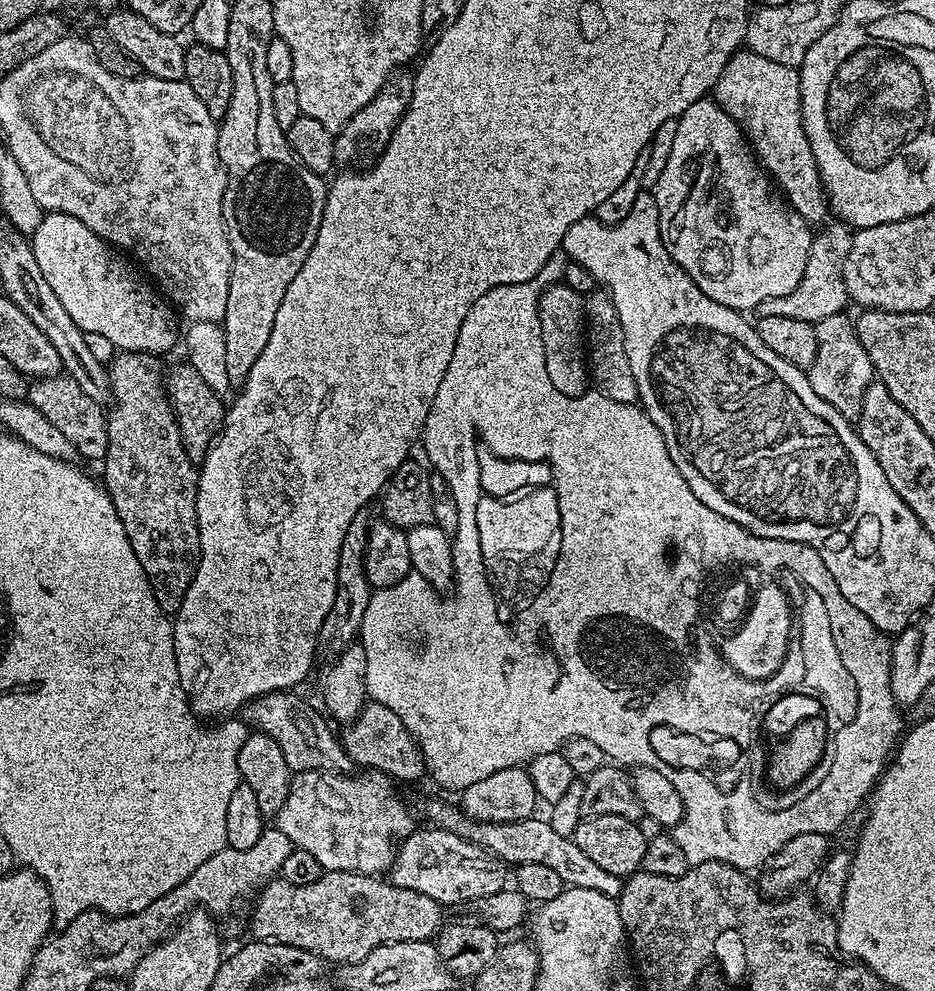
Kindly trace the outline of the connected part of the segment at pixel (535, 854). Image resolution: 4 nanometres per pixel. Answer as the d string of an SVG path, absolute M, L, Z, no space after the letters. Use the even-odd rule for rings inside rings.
M428 800L424 804L424 816L429 825L441 828L447 832L458 834L466 842L476 844L494 854L505 865L515 866L526 862L538 862L542 866L551 866L560 877L564 885L582 890L598 890L598 894L616 898L622 887L621 877L602 870L585 852L578 850L571 836L563 836L549 824L547 819L515 820L514 822L478 822L470 818L455 803L447 804L444 800Z

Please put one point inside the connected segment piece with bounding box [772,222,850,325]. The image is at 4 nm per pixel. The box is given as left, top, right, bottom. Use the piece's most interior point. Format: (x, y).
(821, 293)

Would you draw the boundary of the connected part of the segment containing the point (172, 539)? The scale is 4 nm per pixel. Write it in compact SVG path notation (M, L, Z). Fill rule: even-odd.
M120 352L117 357L108 368L114 403L108 416L108 452L102 461L102 483L108 491L108 497L114 502L114 510L118 510L118 518L122 518L126 538L130 546L134 546L138 562L142 562L142 570L154 590L154 598L158 598L158 606L162 606L164 612L174 614L182 606L186 590L190 590L190 582L200 561L196 517L200 473L184 448L176 411L172 409L162 383L162 368L160 372L160 364L156 361L159 359L147 352Z

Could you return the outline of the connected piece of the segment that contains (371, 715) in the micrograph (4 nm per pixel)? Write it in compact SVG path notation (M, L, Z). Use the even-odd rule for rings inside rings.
M365 703L359 718L343 729L342 743L353 765L360 767L361 764L361 769L385 773L396 782L416 780L420 775L425 775L424 756L420 752L420 745L416 743L410 730L406 730L402 718L398 718L394 710L381 704Z

